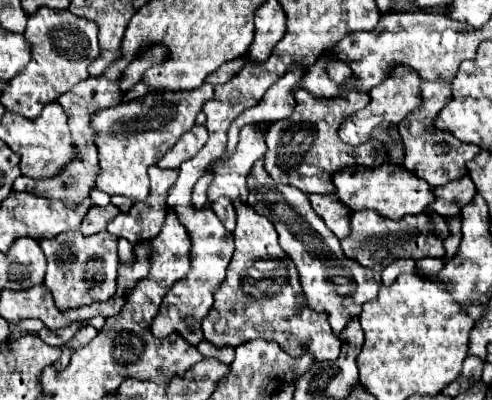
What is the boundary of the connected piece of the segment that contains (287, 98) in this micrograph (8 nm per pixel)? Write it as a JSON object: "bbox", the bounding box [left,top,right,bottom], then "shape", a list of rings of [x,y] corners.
{"bbox":[222,68,306,160],"shape":[[[292,68],[286,76],[282,76],[272,86],[272,90],[268,90],[264,94],[264,98],[256,106],[244,110],[244,114],[240,114],[232,122],[232,126],[228,130],[228,148],[226,148],[226,154],[222,156],[222,160],[232,156],[234,148],[236,148],[236,142],[238,142],[238,132],[240,132],[242,126],[254,124],[254,122],[276,122],[276,120],[288,118],[292,114],[292,110],[294,110],[292,86],[302,80],[304,72],[306,72],[304,68]]]}

